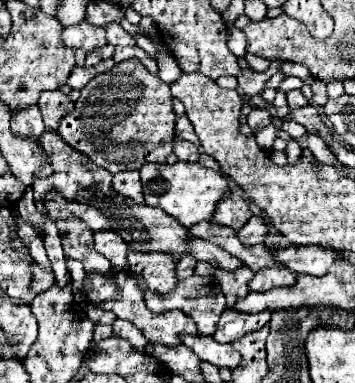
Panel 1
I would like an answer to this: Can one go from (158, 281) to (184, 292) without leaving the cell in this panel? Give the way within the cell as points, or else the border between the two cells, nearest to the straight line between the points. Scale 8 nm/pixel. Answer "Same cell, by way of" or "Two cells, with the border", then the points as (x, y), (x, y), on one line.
Two cells, with the border (141, 282), (145, 283), (145, 287), (150, 292), (160, 295), (168, 294), (170, 290), (176, 287), (179, 281)

